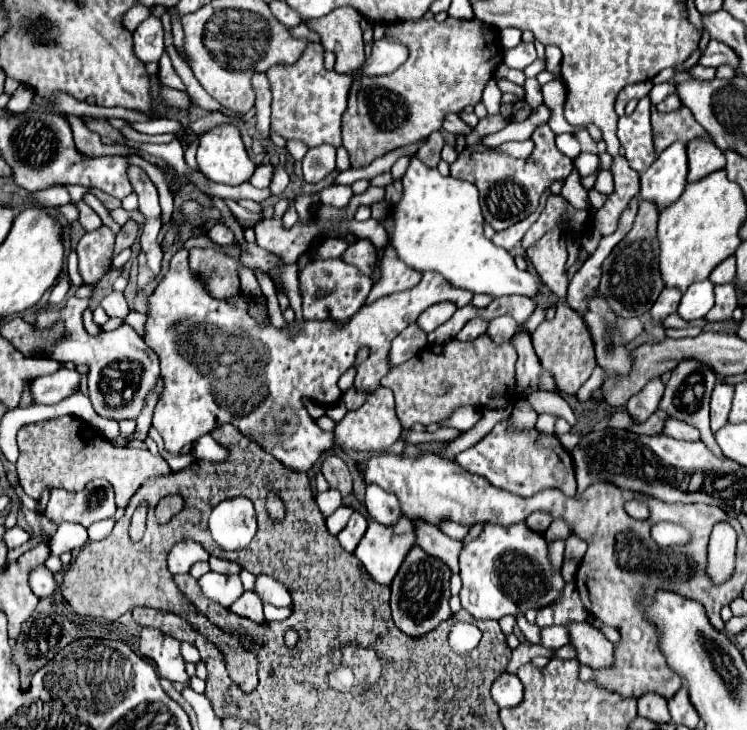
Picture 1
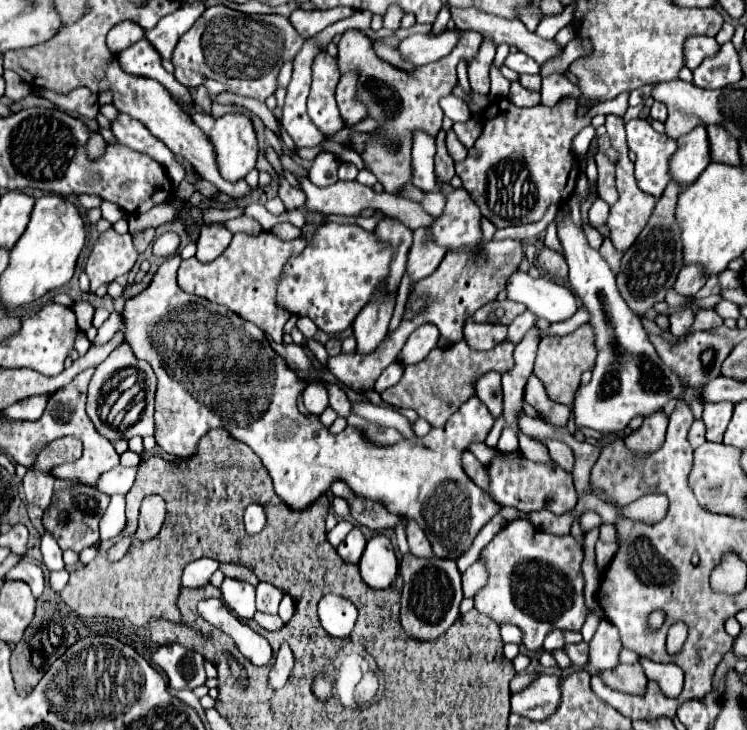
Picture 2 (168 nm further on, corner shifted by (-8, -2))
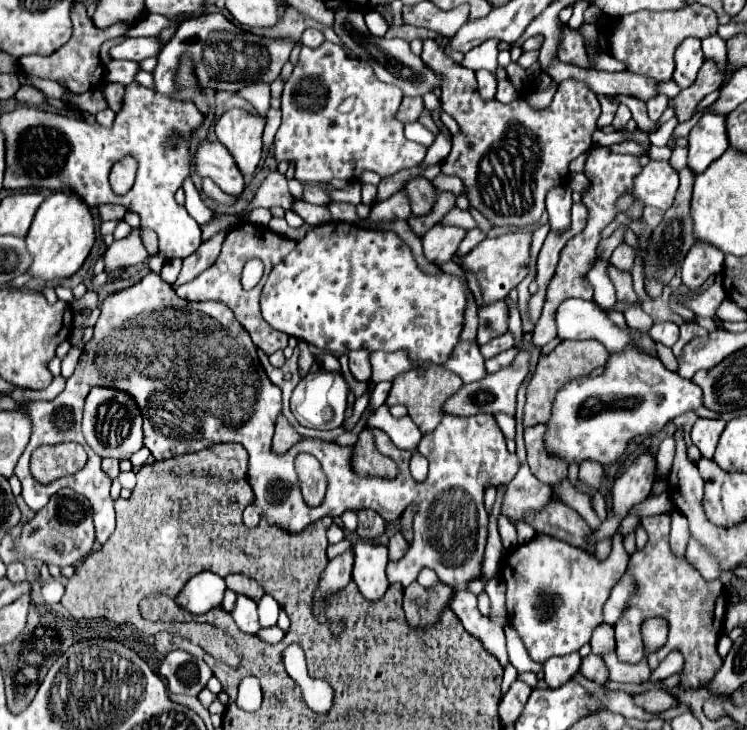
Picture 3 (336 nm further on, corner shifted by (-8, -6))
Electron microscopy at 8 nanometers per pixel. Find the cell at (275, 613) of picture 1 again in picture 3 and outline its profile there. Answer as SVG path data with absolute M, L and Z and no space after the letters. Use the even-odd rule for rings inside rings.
M265 594L259 602L257 602L257 608L259 608L259 622L261 626L273 626L277 624L277 616L279 616L279 604L275 598L271 598L269 594Z

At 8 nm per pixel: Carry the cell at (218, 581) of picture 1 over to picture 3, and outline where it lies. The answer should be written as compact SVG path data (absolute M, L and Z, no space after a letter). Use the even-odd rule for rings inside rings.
M237 594L237 600L235 600L235 608L231 610L231 616L233 620L237 622L237 626L247 632L247 634L257 634L257 630L261 628L259 626L259 620L257 620L257 606L255 602L245 596L245 594Z

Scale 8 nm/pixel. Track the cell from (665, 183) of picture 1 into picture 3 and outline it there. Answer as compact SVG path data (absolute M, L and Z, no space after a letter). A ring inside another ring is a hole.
M705 114L697 122L697 126L691 128L687 140L689 140L687 168L693 174L701 174L709 162L717 160L729 148L725 132L725 116Z

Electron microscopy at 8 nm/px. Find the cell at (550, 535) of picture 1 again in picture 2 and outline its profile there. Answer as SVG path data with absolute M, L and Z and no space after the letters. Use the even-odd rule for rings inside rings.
M585 512L583 516L581 516L581 530L583 532L589 532L591 528L597 528L597 526L601 526L601 516L597 514L597 512Z

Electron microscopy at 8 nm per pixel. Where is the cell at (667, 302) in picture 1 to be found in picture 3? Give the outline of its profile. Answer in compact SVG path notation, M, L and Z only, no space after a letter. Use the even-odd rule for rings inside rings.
M695 244L681 264L681 278L689 290L697 290L711 274L723 272L725 254L717 248L705 248L705 244Z

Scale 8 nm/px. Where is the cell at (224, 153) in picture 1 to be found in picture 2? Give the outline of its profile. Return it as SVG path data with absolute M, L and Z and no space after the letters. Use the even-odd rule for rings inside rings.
M181 104L181 108L183 108L185 112L189 112L191 120L211 138L211 142L213 142L213 146L215 146L215 154L217 154L217 164L219 164L221 176L223 176L225 180L241 180L241 178L247 176L247 172L251 172L251 170L255 168L259 146L257 146L257 136L255 136L253 122L251 122L249 114L231 112L231 114L213 118L213 116L209 116L209 114L197 112L197 108L195 108L193 104L191 104L191 106L183 106L183 104Z

